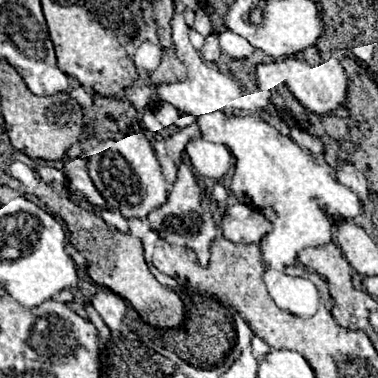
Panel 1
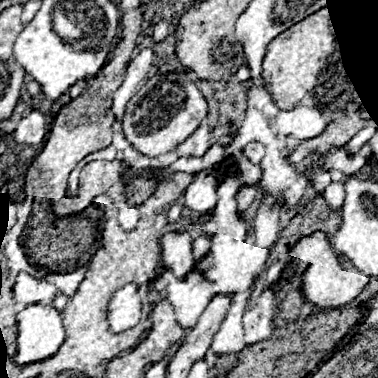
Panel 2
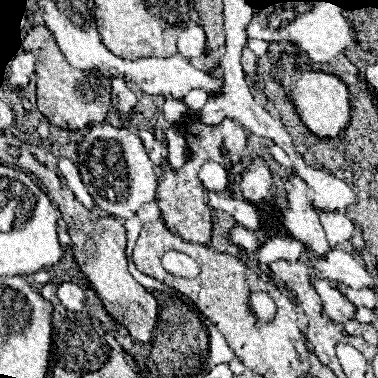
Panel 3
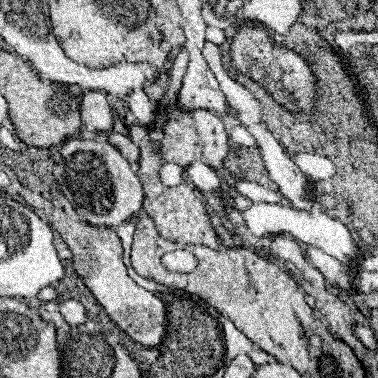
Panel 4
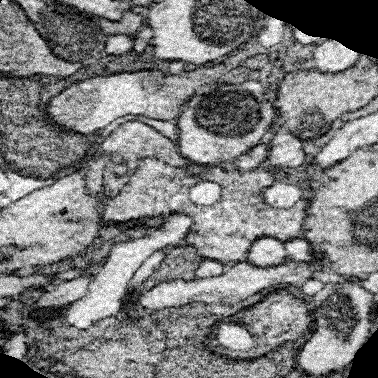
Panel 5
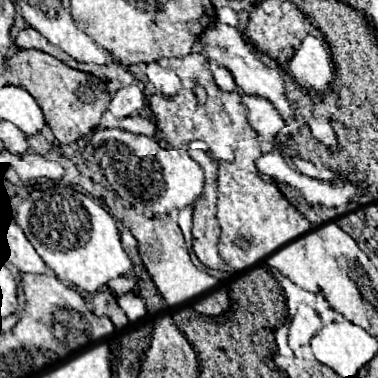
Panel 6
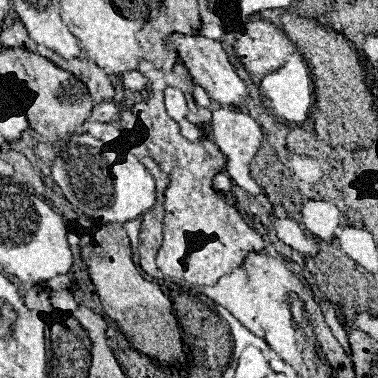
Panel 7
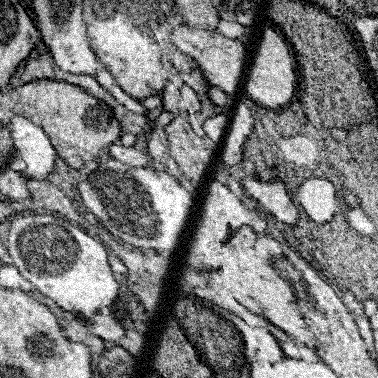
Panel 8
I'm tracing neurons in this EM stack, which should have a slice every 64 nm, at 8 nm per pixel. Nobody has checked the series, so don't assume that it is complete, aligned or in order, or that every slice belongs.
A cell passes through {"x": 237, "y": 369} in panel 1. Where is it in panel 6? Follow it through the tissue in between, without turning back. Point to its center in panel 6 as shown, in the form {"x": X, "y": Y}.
{"x": 307, "y": 322}

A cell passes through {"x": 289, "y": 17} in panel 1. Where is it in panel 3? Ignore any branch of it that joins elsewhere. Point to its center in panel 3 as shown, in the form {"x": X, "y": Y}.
{"x": 310, "y": 19}

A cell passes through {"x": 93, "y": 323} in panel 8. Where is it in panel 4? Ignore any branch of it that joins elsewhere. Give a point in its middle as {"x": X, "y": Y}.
{"x": 73, "y": 312}

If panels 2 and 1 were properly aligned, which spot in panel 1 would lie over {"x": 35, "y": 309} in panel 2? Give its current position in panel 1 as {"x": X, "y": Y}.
{"x": 270, "y": 375}

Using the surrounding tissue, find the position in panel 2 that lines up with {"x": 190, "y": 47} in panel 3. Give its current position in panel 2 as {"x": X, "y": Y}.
{"x": 304, "y": 126}

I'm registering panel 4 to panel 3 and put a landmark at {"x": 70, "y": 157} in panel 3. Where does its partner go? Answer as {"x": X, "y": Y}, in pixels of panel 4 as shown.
{"x": 51, "y": 175}

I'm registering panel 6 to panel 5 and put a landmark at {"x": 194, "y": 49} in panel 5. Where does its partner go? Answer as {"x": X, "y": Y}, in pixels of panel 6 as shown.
{"x": 98, "y": 232}

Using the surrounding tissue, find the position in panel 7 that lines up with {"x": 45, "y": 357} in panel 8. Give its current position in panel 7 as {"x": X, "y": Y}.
{"x": 3, "y": 326}

